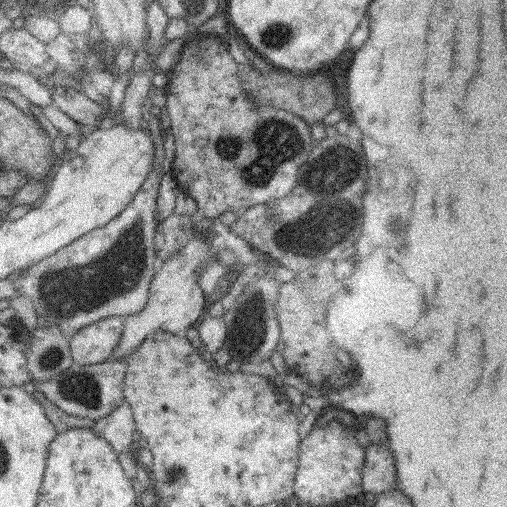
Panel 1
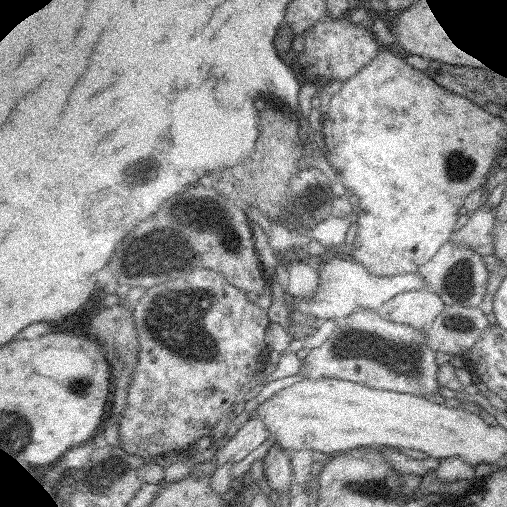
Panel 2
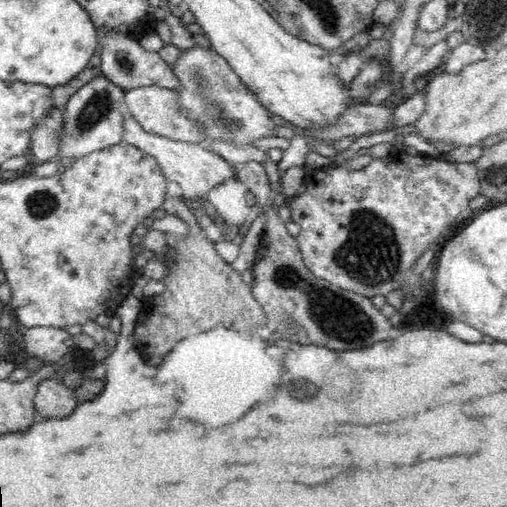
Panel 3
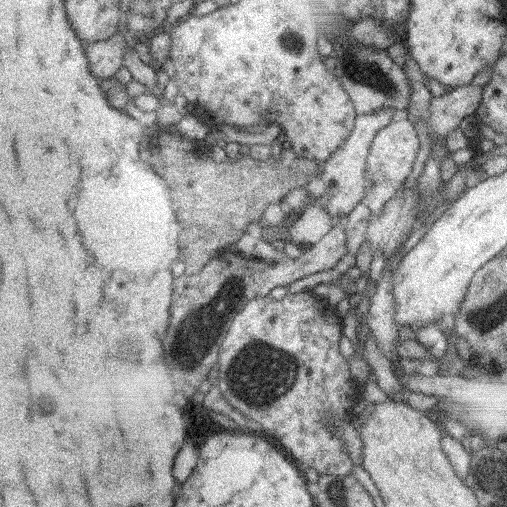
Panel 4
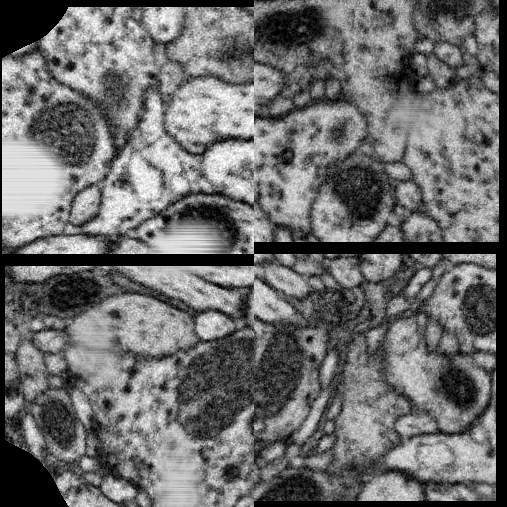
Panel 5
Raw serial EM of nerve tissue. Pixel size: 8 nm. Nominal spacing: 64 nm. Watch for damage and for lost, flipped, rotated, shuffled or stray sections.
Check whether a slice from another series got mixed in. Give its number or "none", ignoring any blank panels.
5

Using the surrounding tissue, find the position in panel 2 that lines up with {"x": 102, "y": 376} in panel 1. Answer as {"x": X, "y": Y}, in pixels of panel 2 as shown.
{"x": 436, "y": 280}

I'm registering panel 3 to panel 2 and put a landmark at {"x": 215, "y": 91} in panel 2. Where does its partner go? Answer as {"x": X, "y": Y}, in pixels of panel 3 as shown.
{"x": 188, "y": 400}

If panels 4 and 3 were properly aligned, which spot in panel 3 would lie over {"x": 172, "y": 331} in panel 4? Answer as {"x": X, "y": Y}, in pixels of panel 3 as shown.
{"x": 327, "y": 338}

